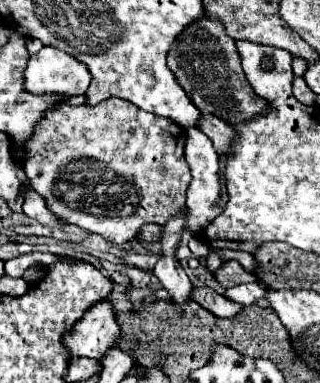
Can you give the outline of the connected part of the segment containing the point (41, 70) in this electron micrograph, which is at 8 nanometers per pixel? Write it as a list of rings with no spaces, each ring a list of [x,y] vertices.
[[[43,47],[31,55],[23,71],[23,89],[37,95],[59,93],[69,99],[73,95],[84,95],[90,83],[87,67],[55,47]]]

